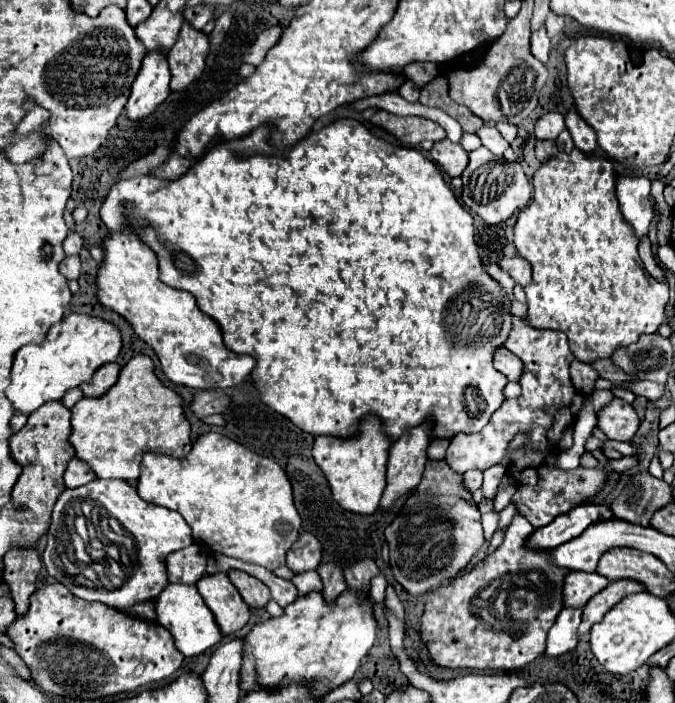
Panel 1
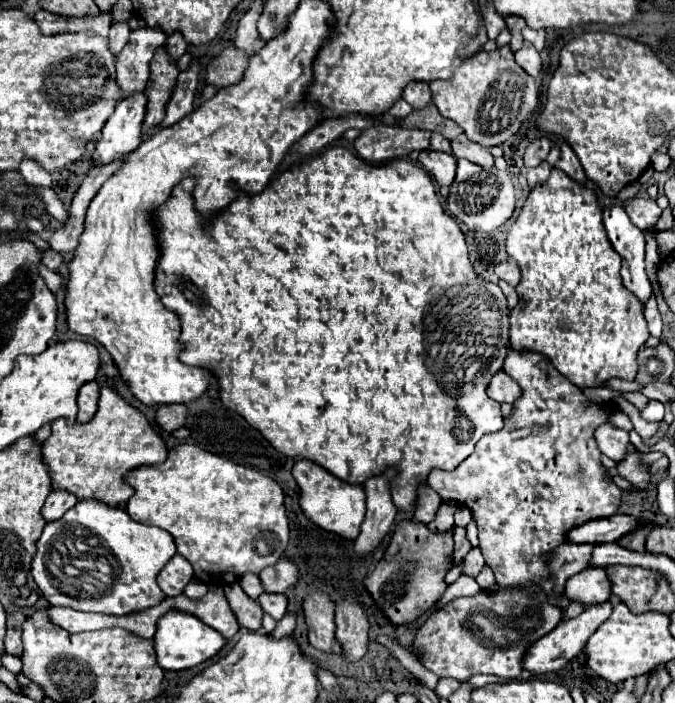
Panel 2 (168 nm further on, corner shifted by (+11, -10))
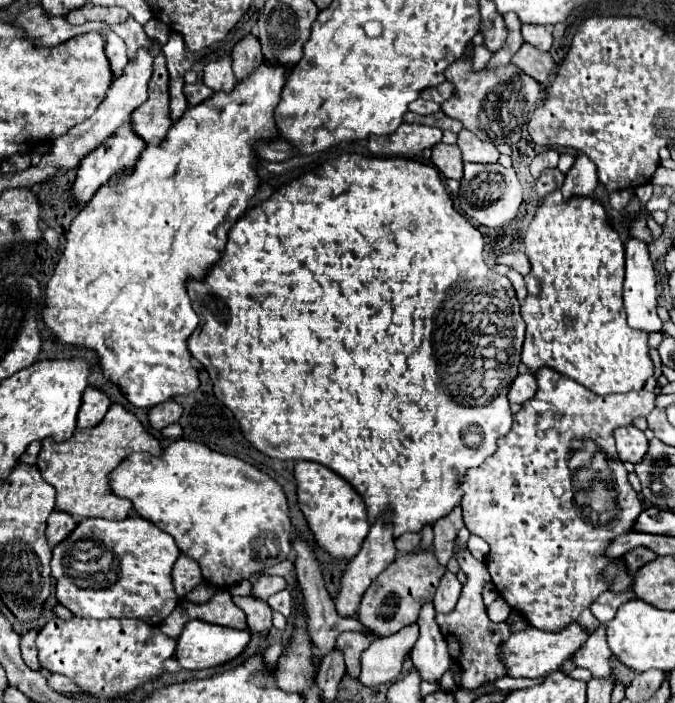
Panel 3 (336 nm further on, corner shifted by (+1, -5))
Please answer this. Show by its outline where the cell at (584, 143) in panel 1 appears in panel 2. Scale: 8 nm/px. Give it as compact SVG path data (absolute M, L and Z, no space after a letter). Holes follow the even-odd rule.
M561 142L559 150L561 150L561 158L559 158L559 162L555 166L561 168L561 170L565 170L569 176L573 176L575 182L581 182L583 184L587 176L583 172L583 166L581 166L577 154L571 150L571 146L567 142Z

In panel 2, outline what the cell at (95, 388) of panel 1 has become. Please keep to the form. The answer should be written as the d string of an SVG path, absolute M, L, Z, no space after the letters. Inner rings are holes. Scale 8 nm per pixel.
M91 380L85 386L81 386L79 390L79 414L77 414L77 422L87 422L89 418L93 418L93 414L97 412L97 402L99 402L99 390L101 386Z

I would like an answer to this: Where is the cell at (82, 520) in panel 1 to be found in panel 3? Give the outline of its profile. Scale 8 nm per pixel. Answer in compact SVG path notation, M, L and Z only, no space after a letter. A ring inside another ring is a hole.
M135 515L127 521L83 521L83 525L75 527L67 541L59 543L59 547L53 549L51 569L57 581L57 601L75 617L135 617L147 621L153 627L159 627L179 603L171 581L171 569L179 555L179 547L169 537L169 533L151 525L151 521L143 521L143 517Z

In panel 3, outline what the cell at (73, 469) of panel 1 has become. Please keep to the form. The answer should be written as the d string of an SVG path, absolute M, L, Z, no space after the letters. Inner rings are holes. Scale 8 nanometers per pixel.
M53 511L49 515L49 525L47 525L47 533L45 533L49 547L53 549L61 541L65 541L75 527L77 527L75 521L71 521L71 517L67 517L67 513L55 513Z

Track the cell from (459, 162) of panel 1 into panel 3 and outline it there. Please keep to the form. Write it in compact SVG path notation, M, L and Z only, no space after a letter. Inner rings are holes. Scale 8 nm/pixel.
M437 143L433 147L433 165L447 177L447 179L461 179L463 177L463 159L457 145Z

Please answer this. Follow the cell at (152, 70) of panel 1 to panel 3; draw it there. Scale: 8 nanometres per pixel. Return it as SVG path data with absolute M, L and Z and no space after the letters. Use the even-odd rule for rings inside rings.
M127 121L127 125L123 125L123 129L119 129L119 133L115 133L115 137L111 137L111 141L105 141L101 147L97 147L93 153L89 153L79 169L77 169L77 177L75 177L75 183L71 187L71 199L75 205L85 205L93 199L93 195L99 191L101 185L105 185L109 179L117 177L117 175L123 175L123 173L129 173L131 169L135 169L135 163L141 155L141 151L145 149L145 141L139 139L133 129L131 129L131 121Z

